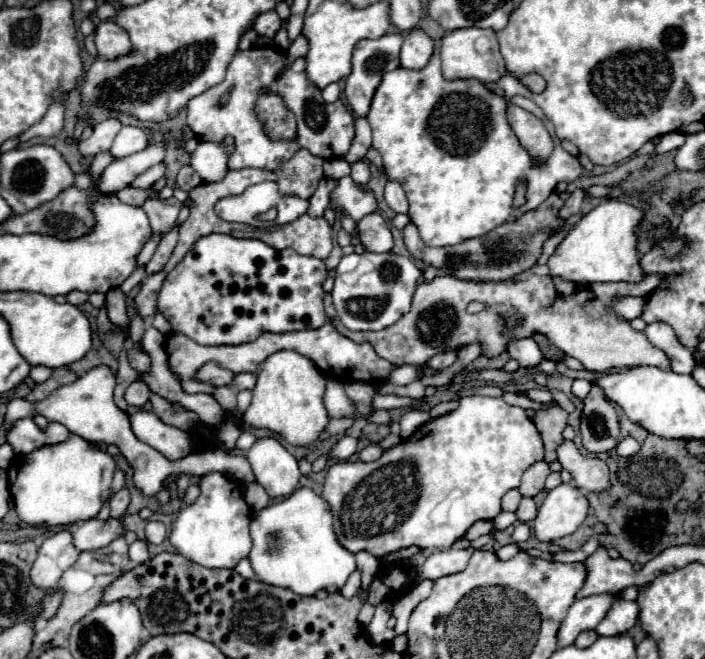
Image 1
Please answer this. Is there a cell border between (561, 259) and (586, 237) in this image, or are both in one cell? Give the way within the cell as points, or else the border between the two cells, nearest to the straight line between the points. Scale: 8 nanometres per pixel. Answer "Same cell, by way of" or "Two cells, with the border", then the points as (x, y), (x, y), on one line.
Same cell, by way of (576, 248)

